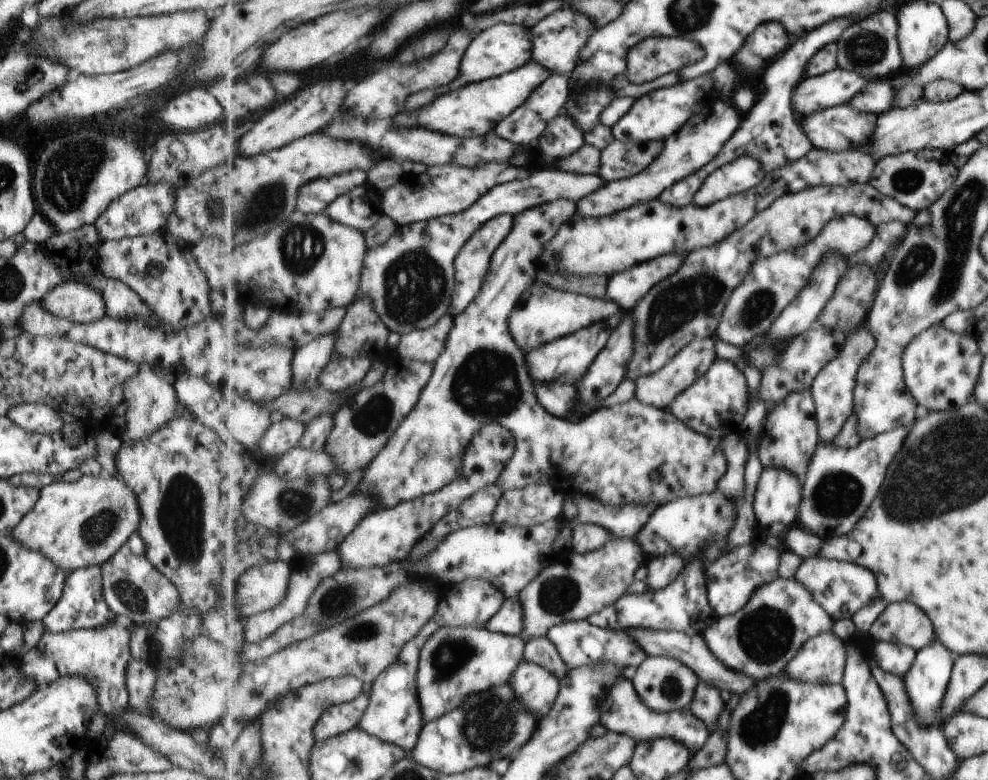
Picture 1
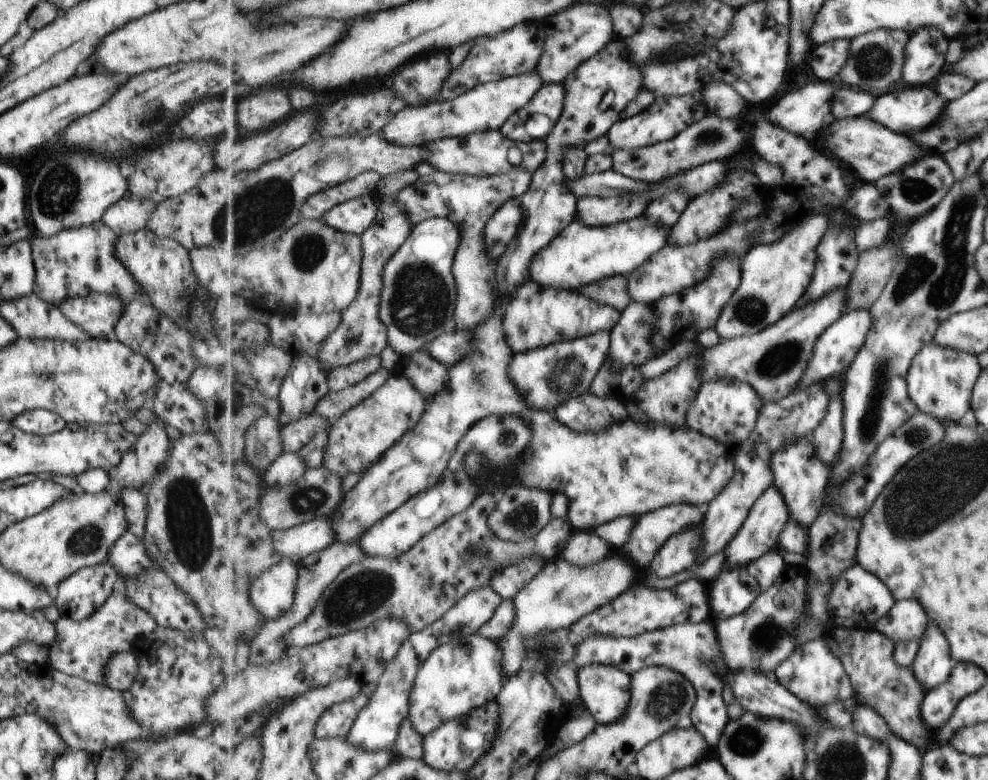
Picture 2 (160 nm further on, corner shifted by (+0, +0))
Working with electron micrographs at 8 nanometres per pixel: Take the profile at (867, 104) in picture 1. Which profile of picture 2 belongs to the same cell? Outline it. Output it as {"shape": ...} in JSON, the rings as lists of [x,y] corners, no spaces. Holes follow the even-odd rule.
{"shape":[[[837,88],[832,102],[832,120],[863,117],[875,104],[875,98],[869,92],[854,88]]]}

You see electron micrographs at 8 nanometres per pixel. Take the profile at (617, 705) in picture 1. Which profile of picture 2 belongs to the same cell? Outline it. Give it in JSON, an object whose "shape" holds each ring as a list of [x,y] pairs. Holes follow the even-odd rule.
{"shape":[[[590,664],[577,668],[582,702],[597,723],[619,720],[629,706],[632,675],[619,667]]]}

